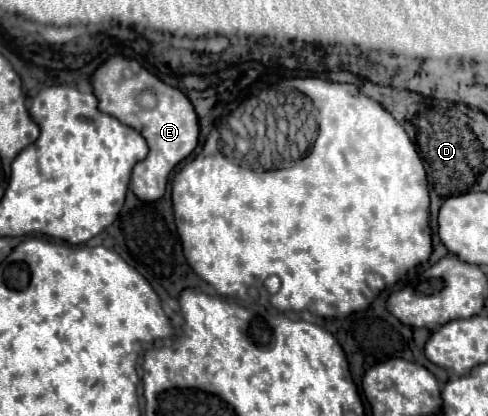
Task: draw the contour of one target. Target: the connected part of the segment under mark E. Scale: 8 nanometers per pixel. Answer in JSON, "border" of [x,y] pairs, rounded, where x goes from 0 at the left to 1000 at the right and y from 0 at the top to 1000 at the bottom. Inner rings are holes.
{"border":[[[240,132],[211,147],[211,156],[203,156],[195,166],[195,175],[186,185],[186,204],[191,204],[191,224],[203,243],[203,262],[211,272],[240,281],[248,296],[273,305],[277,315],[285,315],[305,349],[305,373],[273,401],[264,450],[293,483],[330,478],[338,464],[338,450],[342,450],[346,416],[355,411],[355,401],[367,387],[375,387],[383,373],[391,373],[391,363],[404,353],[404,339],[408,339],[408,291],[404,291],[404,272],[400,272],[391,243],[367,214],[346,209],[330,190],[309,180],[281,147]],[[293,214],[305,214],[322,228],[322,257],[309,267],[289,262],[277,243],[277,233]]]}

